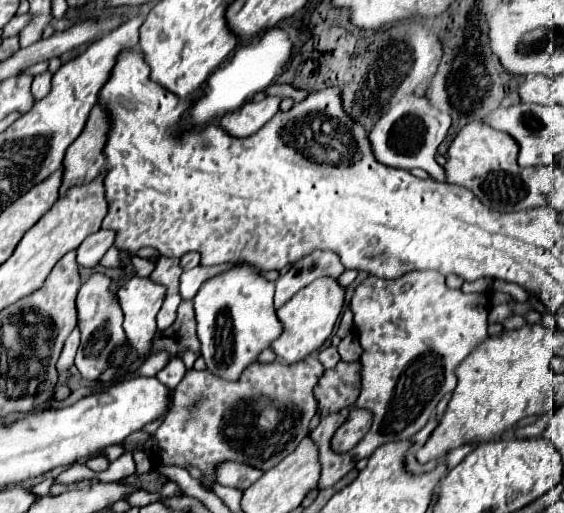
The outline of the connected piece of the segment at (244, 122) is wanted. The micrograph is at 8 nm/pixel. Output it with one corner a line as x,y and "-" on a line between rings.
266,96
262,102
246,102
242,108
228,112
222,116
220,126
236,138
250,136
258,132
266,120
270,120
278,112
280,98
278,96

